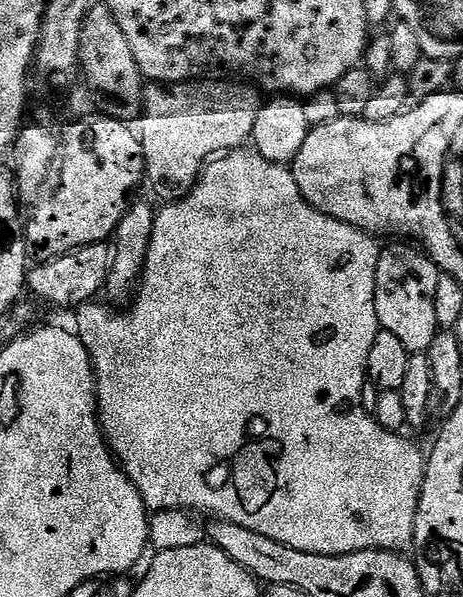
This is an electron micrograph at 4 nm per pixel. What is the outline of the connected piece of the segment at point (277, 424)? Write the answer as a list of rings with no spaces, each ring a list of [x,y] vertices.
[[[242,148],[230,150],[220,156],[214,157],[201,172],[201,177],[193,185],[193,189],[185,195],[170,201],[168,204],[156,211],[155,228],[151,236],[151,244],[147,252],[145,266],[141,270],[139,285],[135,290],[135,297],[128,303],[129,310],[122,314],[116,314],[114,307],[100,306],[100,301],[94,300],[85,303],[76,311],[77,326],[75,333],[87,348],[89,359],[93,361],[93,373],[97,375],[97,412],[101,423],[101,433],[105,435],[106,443],[113,451],[125,475],[135,484],[135,488],[143,496],[145,508],[150,512],[158,510],[181,510],[194,512],[198,510],[201,514],[213,514],[214,519],[237,524],[247,528],[251,532],[257,532],[259,536],[267,536],[287,548],[299,548],[299,552],[315,552],[335,556],[336,554],[350,554],[360,550],[395,550],[400,551],[401,546],[410,545],[413,542],[413,529],[417,519],[417,505],[421,502],[421,485],[425,479],[426,455],[413,442],[408,442],[401,432],[394,432],[383,428],[377,422],[376,417],[365,409],[361,402],[361,393],[367,381],[365,369],[367,360],[373,351],[375,336],[378,332],[377,313],[375,312],[375,286],[377,284],[377,265],[381,259],[379,253],[379,242],[374,235],[358,230],[356,226],[348,226],[346,222],[335,220],[331,215],[324,214],[306,200],[299,184],[295,180],[292,169],[280,162],[273,162],[267,156],[263,156],[256,148]]]

